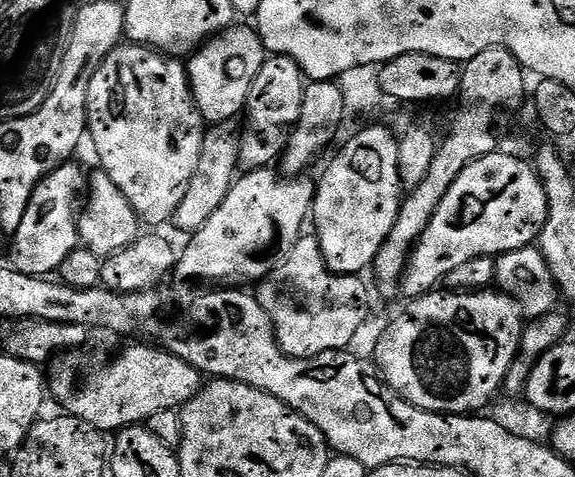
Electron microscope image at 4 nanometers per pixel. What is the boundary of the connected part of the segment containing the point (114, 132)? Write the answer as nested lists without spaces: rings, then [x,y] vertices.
[[[122,43],[95,70],[91,90],[87,90],[87,110],[87,136],[90,141],[93,139],[93,148],[101,159],[100,167],[123,190],[123,198],[127,198],[142,225],[150,224],[153,230],[160,229],[157,228],[160,224],[168,225],[175,210],[179,210],[179,202],[183,202],[183,194],[187,194],[187,186],[191,186],[195,166],[199,166],[199,150],[203,150],[207,127],[193,101],[186,65],[177,58],[166,59],[152,48]]]

